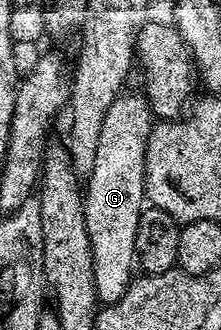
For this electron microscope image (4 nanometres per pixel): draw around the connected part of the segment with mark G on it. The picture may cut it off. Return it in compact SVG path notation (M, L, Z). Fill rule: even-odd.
M122 92L116 97L106 112L106 120L102 120L94 168L86 175L86 185L82 190L86 232L90 236L94 256L96 297L104 304L122 300L134 280L132 266L134 270L137 265L138 220L146 206L146 148L152 135L154 115L143 93L128 93Z

